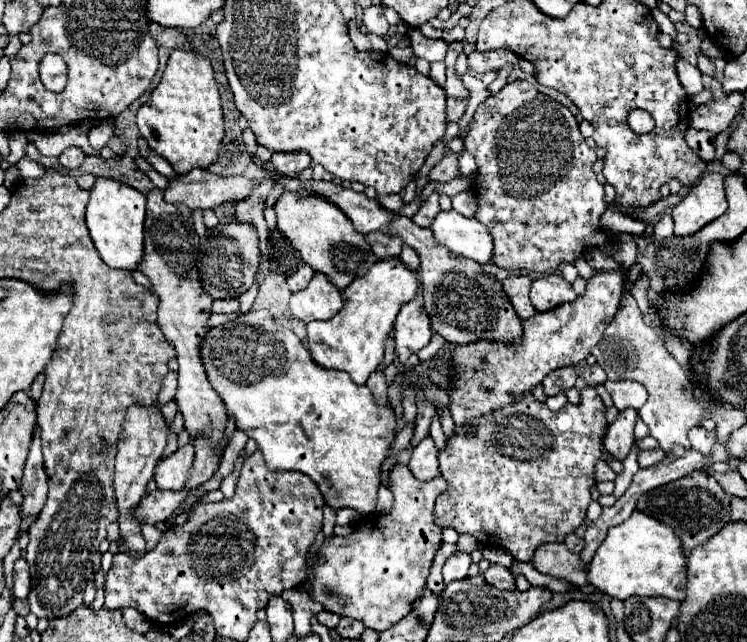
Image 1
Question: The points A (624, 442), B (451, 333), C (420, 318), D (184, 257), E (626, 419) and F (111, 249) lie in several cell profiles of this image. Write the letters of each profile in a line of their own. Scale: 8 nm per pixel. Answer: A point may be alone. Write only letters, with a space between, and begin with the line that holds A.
A E
B
C
D
F

